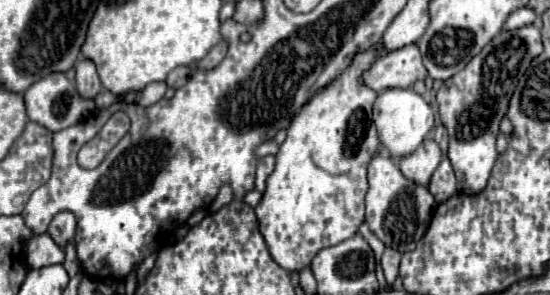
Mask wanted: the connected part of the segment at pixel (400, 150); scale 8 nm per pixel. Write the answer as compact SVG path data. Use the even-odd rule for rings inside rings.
M390 88L376 96L374 102L374 124L378 128L378 136L382 146L396 158L396 156L408 156L420 142L428 136L428 132L434 126L434 112L428 106L428 102L414 92L412 88Z

